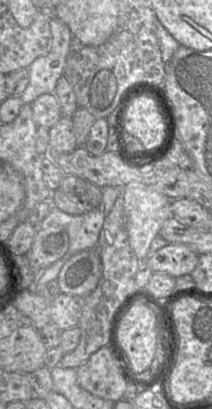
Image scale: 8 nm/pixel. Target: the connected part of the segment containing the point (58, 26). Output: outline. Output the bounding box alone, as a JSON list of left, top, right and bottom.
[20,17,73,104]

